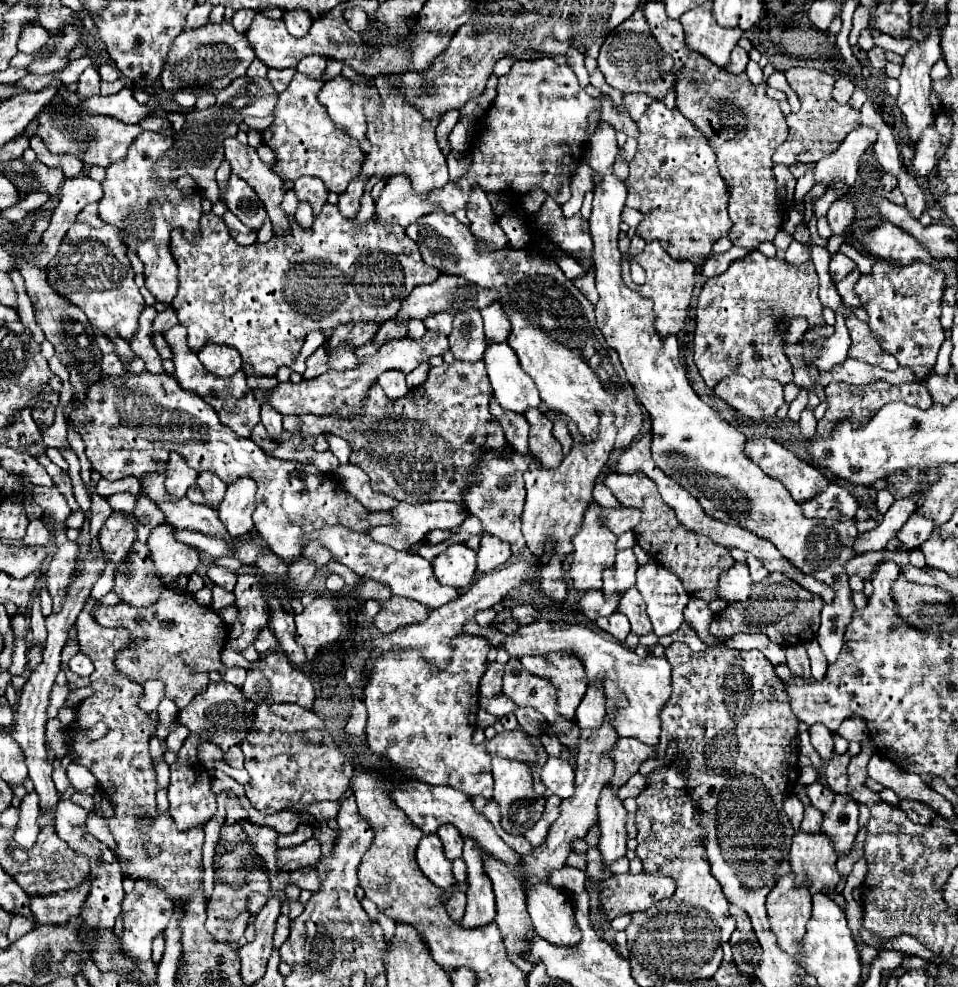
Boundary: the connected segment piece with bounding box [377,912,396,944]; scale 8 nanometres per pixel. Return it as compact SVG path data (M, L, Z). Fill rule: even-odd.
M382 912L378 913L377 920L378 920L379 925L383 929L384 937L385 937L385 943L388 944L389 939L391 939L391 937L393 936L396 924L391 918L387 917Z

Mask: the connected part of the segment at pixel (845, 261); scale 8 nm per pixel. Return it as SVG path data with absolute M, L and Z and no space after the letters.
M835 253L831 257L831 263L829 263L829 271L831 271L831 279L837 283L839 279L845 279L853 269L855 269L855 261L849 259L847 255L843 253Z

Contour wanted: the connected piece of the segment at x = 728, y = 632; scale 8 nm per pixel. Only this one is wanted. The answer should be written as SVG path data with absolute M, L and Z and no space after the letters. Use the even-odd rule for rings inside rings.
M769 573L761 583L753 583L753 591L747 601L729 603L727 609L715 615L711 623L711 633L719 639L729 639L739 631L763 633L781 647L799 645L817 637L821 609L823 601L817 595L811 595L807 589L799 587L793 579L785 577L783 573Z

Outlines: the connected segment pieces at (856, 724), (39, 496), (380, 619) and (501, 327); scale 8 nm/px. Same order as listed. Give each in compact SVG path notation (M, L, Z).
M845 719L841 723L841 727L837 729L837 733L841 737L845 737L847 741L865 741L867 739L867 725L863 723L863 719Z
M35 487L33 501L39 503L43 511L51 513L53 523L65 523L67 517L71 515L67 499L59 493L57 487Z
M391 597L387 601L381 601L381 611L375 617L375 627L381 633L391 633L397 627L419 623L427 619L429 609L421 603L415 603L413 599L405 597Z
M499 301L491 303L489 307L485 307L481 311L483 315L483 321L485 321L485 337L487 337L487 343L501 343L501 341L507 341L507 315L503 311L503 307L499 305Z

